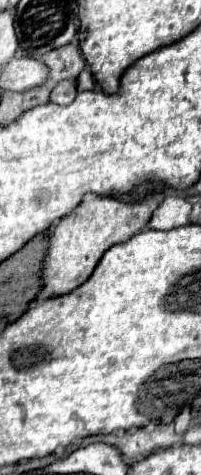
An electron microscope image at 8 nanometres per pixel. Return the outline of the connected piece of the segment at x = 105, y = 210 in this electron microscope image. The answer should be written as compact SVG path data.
M94 194L86 196L80 208L76 208L76 212L72 212L70 216L62 218L48 236L48 250L42 262L42 270L40 270L40 282L42 282L40 294L44 298L50 298L50 296L58 298L82 286L84 280L94 272L102 254L110 246L130 240L148 224L160 200L162 196L148 196L142 202L126 204L114 198L100 198Z

